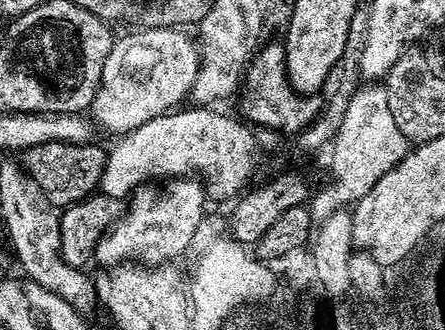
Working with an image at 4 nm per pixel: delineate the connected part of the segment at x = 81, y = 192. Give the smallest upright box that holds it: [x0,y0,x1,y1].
[21,142,108,208]

